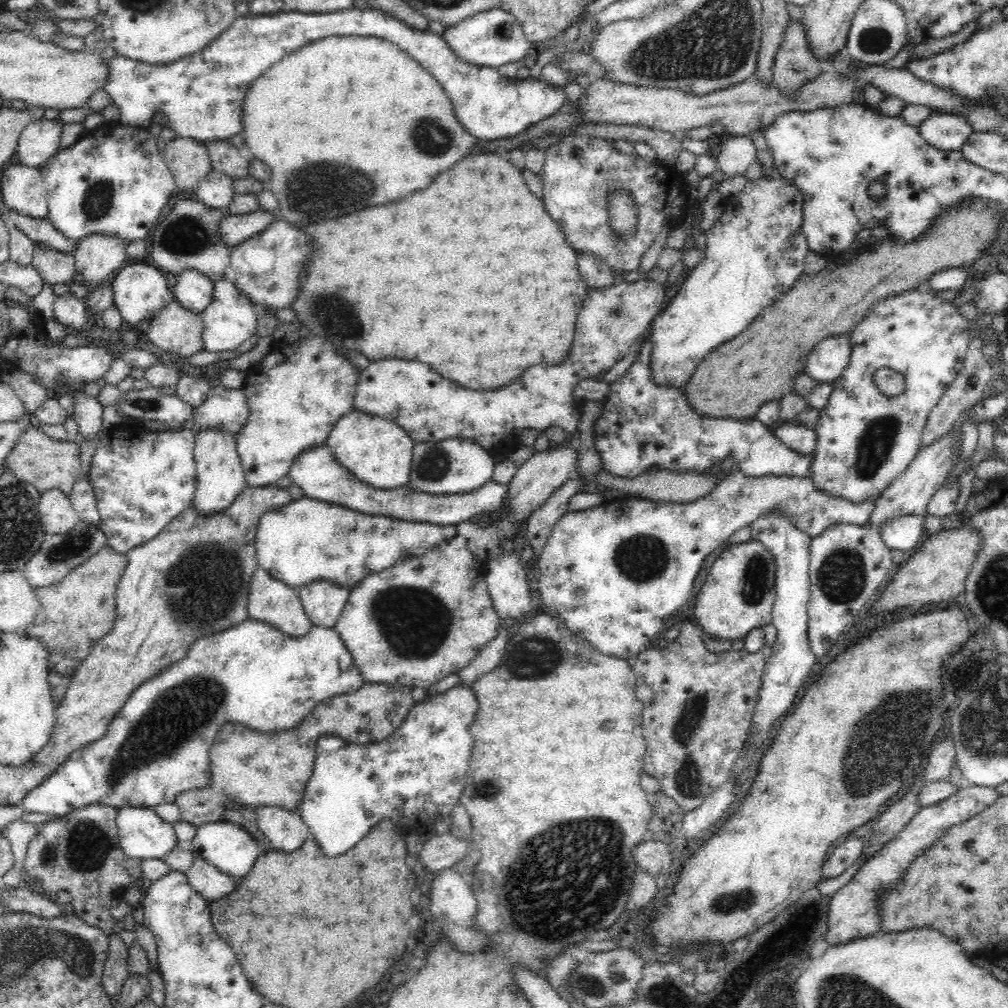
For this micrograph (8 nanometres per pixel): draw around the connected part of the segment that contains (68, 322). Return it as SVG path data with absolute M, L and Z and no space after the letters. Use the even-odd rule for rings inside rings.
M67 293L58 297L53 307L53 318L61 325L64 325L66 330L78 333L90 329L87 304L83 299L75 298Z

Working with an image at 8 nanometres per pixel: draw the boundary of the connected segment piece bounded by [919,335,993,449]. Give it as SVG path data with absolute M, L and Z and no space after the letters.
M977 335L976 338L978 339L969 342L964 366L961 368L957 380L946 389L946 392L944 392L942 398L940 398L938 404L936 404L932 409L932 412L930 412L920 436L919 449L923 449L926 445L931 445L933 442L941 439L946 433L950 432L954 428L956 422L961 418L962 412L970 409L973 404L980 402L980 400L984 398L984 388L988 386L993 374L990 363L984 361L984 358L982 357L981 350L983 340L979 339L979 335Z

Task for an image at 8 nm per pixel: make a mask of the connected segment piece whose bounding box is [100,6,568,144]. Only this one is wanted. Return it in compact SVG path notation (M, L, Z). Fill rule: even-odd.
M354 6L318 14L302 14L286 10L266 16L246 14L238 17L225 31L222 31L221 35L209 42L202 50L181 58L175 63L146 64L116 55L108 60L104 59L104 65L108 72L106 72L106 84L100 89L110 97L112 104L120 108L118 122L122 125L149 128L153 123L151 117L158 112L163 112L168 118L167 127L174 130L177 137L194 139L201 144L206 141L225 141L229 140L232 135L243 133L242 102L250 83L265 70L268 70L274 62L282 60L290 52L298 50L300 46L330 36L378 37L395 44L401 51L409 53L446 91L447 98L453 105L455 118L474 139L489 141L518 136L540 120L553 116L568 99L565 92L556 87L544 85L544 81L540 78L538 80L534 78L509 79L502 77L490 67L468 64L454 55L452 49L446 46L446 41L440 35L408 26L405 22L382 10L372 8L361 10Z

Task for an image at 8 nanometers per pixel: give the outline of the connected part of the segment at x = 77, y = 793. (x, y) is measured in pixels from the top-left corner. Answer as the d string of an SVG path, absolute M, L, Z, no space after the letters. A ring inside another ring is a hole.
M246 619L236 626L222 630L222 632L198 638L190 646L186 657L163 670L158 676L142 683L130 694L120 714L109 725L104 738L99 738L97 741L75 750L70 758L64 764L61 764L40 786L26 794L20 802L24 805L25 812L38 812L38 814L42 812L42 814L55 814L63 817L74 809L93 804L113 806L115 809L128 807L148 807L152 809L157 804L172 804L179 794L194 789L205 789L210 784L212 773L210 772L209 750L222 726L242 725L262 734L283 733L297 727L314 712L316 706L320 706L320 703L341 694L350 694L360 690L366 683L364 677L361 670L353 663L350 651L345 648L335 629L312 626L310 632L307 633L302 638L291 638L265 622Z

